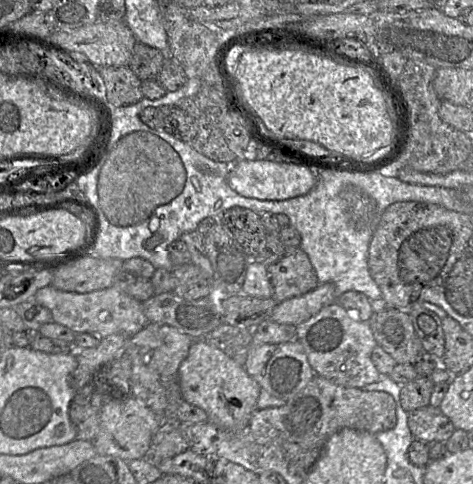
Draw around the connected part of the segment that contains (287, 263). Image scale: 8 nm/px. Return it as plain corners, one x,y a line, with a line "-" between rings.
301,248
287,249
287,253
282,258
267,266
267,271
273,286
273,298
277,302
302,296
320,284
308,255

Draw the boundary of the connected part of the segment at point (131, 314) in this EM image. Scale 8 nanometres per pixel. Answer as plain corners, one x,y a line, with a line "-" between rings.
49,285
39,289
33,298
36,303
51,312
54,323
67,327
75,334
88,333
96,338
105,338
111,334
131,337
148,323
142,309
142,302
130,297
116,287
88,293
76,293
61,291

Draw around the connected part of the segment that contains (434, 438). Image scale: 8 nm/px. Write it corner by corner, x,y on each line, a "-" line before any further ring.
426,406
408,413
408,426
414,439
425,442
446,442
455,427
439,407

